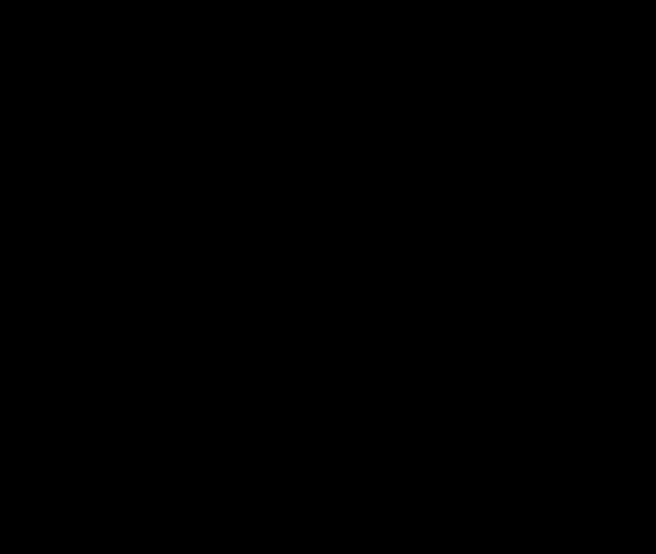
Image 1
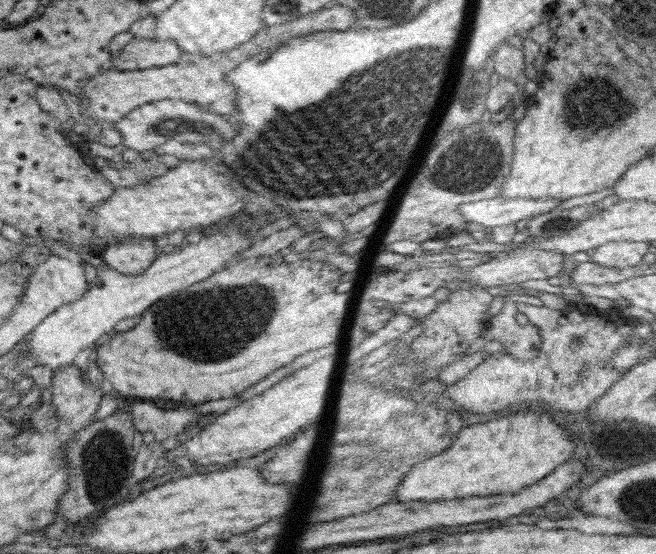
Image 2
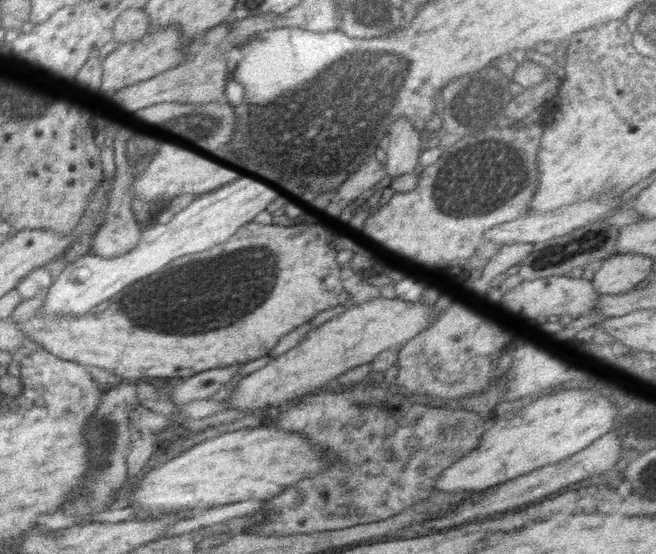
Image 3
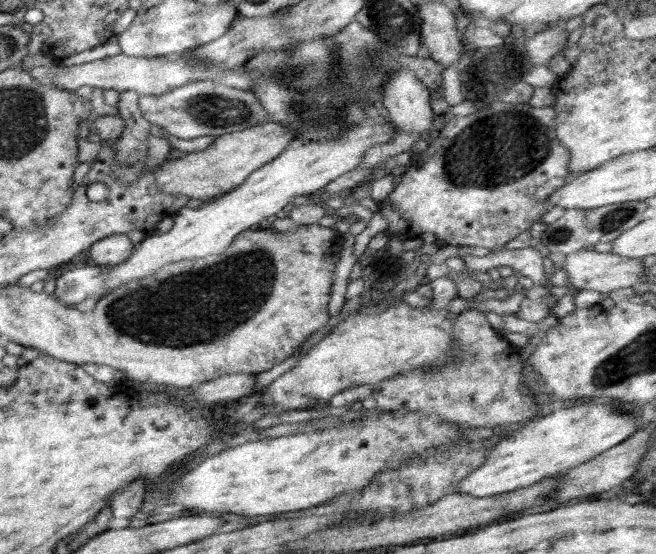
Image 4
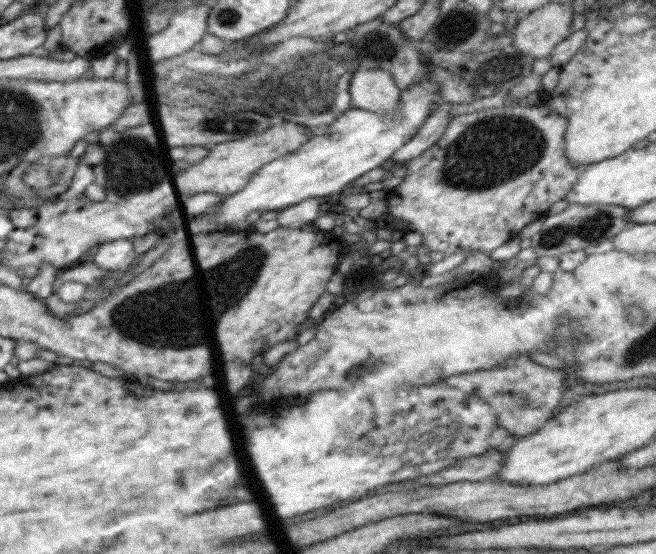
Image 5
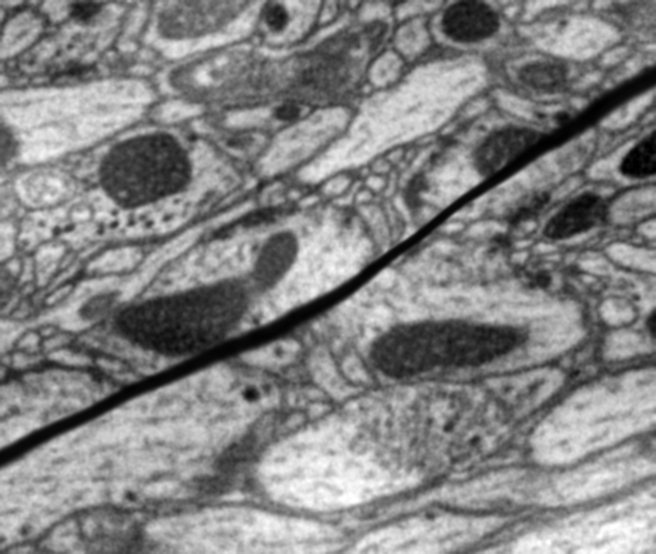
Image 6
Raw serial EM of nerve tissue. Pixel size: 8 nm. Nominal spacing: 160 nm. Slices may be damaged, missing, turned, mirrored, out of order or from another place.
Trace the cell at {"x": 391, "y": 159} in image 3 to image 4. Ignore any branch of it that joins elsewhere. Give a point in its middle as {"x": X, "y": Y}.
{"x": 406, "y": 100}

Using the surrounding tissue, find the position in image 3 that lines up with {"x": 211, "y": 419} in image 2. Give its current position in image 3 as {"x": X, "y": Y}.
{"x": 212, "y": 387}

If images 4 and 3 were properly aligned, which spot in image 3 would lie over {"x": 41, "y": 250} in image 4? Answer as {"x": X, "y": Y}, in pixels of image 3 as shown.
{"x": 45, "y": 242}

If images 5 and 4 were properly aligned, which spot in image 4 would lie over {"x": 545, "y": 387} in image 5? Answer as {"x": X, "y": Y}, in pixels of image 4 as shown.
{"x": 542, "y": 391}

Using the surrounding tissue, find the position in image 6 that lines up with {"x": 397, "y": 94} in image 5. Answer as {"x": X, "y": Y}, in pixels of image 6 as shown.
{"x": 410, "y": 85}

